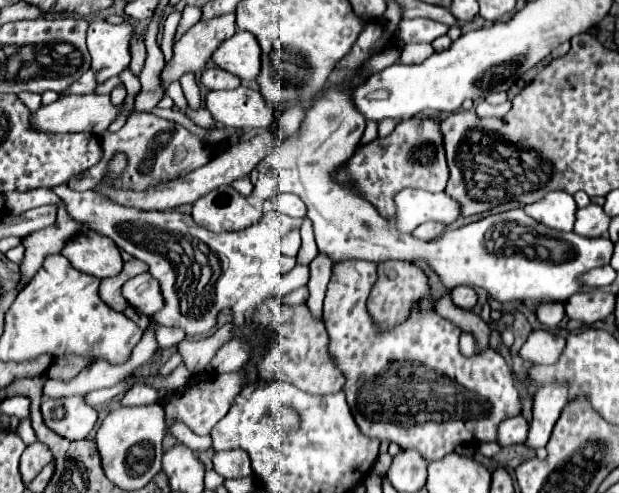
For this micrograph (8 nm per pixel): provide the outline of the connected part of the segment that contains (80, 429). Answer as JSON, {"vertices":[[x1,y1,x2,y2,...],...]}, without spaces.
{"vertices":[[81,396,45,400,41,414,45,426,69,442,87,438,97,422,97,410,87,406]]}

